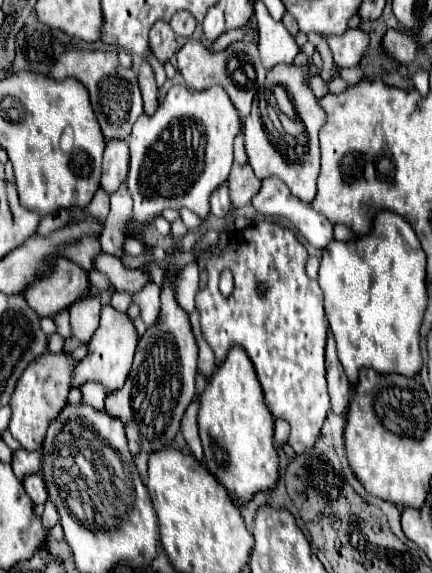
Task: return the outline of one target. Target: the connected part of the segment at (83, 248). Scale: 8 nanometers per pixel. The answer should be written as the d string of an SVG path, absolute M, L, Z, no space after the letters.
M78 241L78 245L68 245L62 257L70 257L70 261L78 261L78 265L82 265L86 271L92 271L94 259L102 251L98 243L100 241Z

